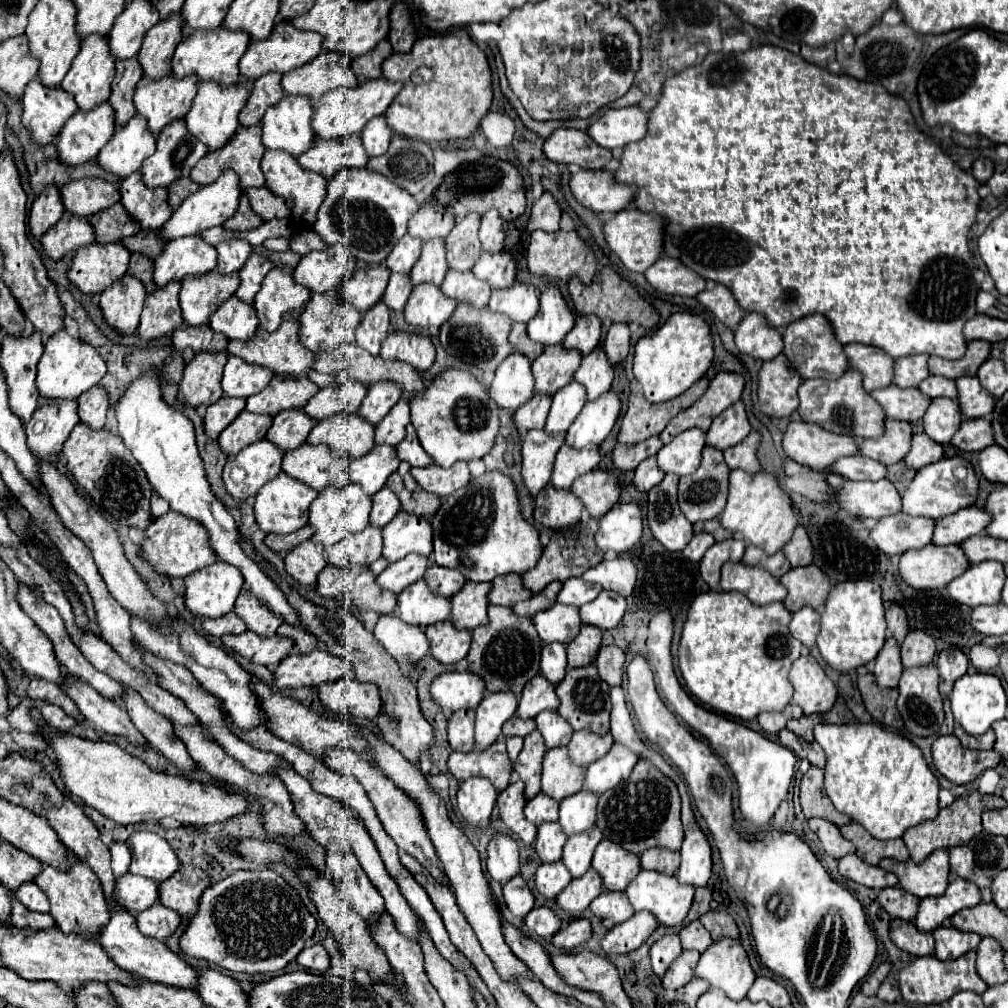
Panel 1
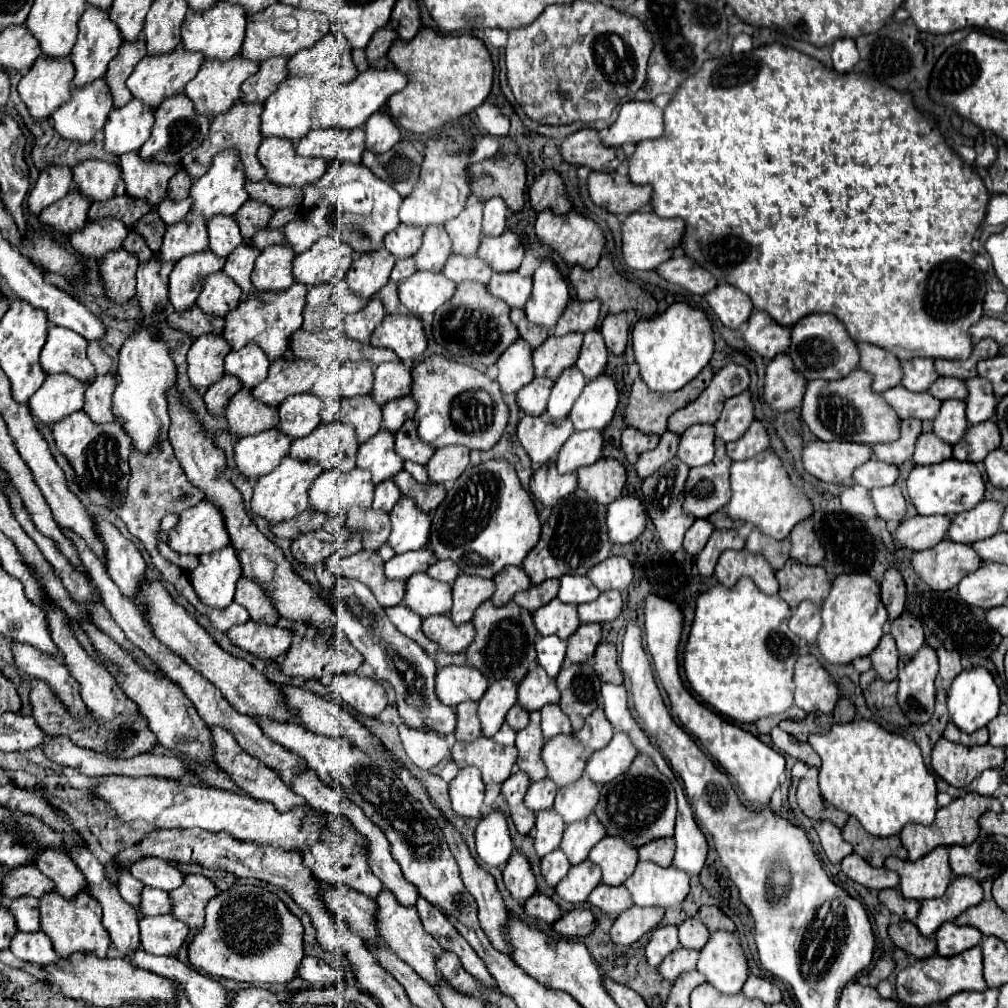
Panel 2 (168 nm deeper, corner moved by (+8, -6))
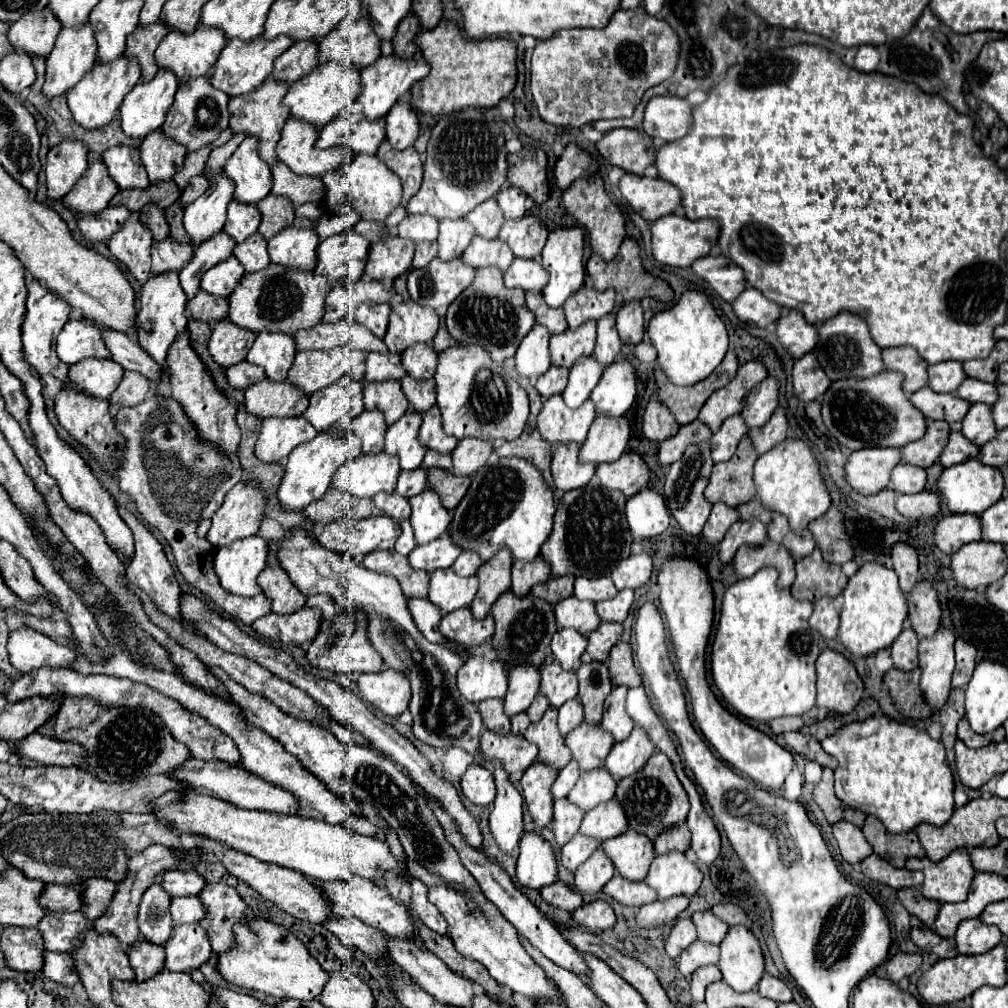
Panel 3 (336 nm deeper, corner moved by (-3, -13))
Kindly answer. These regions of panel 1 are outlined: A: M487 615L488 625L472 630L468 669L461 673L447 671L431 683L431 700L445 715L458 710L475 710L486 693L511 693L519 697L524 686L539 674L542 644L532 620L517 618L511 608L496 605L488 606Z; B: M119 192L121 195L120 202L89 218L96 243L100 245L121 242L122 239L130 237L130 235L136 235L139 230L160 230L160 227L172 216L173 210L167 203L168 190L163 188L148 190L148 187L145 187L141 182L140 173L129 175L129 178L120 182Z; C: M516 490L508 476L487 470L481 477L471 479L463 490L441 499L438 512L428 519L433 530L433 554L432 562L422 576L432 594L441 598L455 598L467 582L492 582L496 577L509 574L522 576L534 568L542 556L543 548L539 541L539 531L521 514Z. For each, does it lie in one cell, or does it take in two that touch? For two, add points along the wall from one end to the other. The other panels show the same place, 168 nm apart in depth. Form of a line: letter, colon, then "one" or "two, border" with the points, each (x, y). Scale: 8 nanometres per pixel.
A: two, border (466, 670), (480, 678), (484, 683), (484, 690), (486, 692)
B: two, border (120, 202), (124, 211), (139, 229)
C: two, border (432, 562), (434, 561), (449, 568), (459, 569), (467, 581)

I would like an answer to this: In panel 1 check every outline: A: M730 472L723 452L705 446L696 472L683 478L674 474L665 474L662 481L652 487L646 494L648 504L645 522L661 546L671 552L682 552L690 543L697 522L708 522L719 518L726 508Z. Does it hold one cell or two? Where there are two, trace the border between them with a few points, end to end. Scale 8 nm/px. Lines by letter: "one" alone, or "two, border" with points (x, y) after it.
A: two, border (679, 478), (676, 484), (676, 505), (680, 513), (693, 525)

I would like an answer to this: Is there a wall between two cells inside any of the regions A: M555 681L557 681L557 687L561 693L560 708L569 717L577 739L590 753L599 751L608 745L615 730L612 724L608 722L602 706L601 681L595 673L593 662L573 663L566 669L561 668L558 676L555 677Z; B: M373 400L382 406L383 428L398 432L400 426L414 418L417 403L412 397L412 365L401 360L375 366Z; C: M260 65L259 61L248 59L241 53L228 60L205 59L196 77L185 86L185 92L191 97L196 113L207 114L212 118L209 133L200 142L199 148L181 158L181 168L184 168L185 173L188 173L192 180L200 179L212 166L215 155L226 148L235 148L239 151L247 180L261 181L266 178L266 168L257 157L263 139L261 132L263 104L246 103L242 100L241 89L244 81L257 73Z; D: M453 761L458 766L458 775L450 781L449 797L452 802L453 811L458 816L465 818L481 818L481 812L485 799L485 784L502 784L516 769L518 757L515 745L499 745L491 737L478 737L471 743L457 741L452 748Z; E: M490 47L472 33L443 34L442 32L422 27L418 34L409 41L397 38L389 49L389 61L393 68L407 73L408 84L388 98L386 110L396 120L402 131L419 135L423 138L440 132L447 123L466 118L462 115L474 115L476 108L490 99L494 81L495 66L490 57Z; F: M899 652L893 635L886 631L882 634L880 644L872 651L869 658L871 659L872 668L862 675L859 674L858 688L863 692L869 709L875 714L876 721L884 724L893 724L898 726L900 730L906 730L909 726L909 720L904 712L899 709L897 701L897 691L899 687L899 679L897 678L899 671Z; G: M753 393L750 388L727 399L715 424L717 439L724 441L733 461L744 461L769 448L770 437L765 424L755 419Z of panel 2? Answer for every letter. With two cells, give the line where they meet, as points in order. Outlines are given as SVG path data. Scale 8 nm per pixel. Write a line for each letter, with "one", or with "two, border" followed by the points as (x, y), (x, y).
A: two, border (601, 705), (584, 720), (582, 726), (575, 732)
B: two, border (410, 394), (391, 398), (382, 406)
C: two, border (241, 98), (238, 98), (226, 110), (217, 114), (212, 119)
D: two, border (459, 769), (468, 765), (475, 766), (480, 771), (481, 779), (485, 783)
E: one
F: two, border (872, 668), (884, 680), (896, 678)
G: two, border (755, 419), (738, 438), (727, 444)

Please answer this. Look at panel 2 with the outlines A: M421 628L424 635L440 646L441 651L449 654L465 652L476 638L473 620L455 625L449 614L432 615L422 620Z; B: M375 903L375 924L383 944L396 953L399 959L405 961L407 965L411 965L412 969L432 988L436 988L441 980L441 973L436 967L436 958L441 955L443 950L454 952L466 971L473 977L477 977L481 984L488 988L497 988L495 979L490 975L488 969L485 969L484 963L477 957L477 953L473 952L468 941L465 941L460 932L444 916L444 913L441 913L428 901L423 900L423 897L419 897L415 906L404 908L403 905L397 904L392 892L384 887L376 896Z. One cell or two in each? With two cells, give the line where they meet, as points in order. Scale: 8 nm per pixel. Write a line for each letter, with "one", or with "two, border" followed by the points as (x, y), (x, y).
A: one
B: two, border (415, 906), (423, 928), (443, 949)

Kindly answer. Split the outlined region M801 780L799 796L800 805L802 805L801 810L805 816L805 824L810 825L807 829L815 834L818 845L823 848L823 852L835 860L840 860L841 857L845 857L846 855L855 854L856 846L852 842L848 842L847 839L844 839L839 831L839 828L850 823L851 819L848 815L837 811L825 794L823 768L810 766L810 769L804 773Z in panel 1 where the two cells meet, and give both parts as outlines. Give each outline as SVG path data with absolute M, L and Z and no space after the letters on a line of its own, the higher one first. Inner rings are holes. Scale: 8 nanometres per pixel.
M810 766L800 781L800 805L805 821L812 818L826 819L837 827L851 822L850 817L837 811L825 794L823 768Z
M812 818L805 821L805 824L810 825L807 828L808 831L815 834L818 845L828 856L840 860L841 857L855 854L856 846L842 837L839 827L834 823L830 823L826 819Z

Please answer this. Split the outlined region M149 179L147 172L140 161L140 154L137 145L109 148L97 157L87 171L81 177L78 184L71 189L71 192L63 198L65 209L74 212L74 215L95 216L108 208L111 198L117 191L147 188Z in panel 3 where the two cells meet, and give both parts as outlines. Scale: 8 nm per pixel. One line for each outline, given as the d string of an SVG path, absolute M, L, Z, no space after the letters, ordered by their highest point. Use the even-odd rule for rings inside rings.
M133 145L132 147L122 146L109 148L107 151L103 152L99 158L105 163L107 173L109 174L109 177L111 177L111 180L113 180L114 184L116 184L116 187L118 187L118 191L144 189L150 185L147 172L140 161L137 145Z
M97 157L88 165L84 176L62 202L65 209L74 212L74 215L95 216L108 208L111 198L117 191L118 187L109 177L105 163Z

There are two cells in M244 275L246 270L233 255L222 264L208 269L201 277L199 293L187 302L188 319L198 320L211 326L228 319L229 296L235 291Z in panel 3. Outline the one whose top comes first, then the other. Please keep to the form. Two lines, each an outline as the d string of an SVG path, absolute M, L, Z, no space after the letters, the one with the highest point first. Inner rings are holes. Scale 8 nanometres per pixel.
M231 255L222 264L215 265L203 274L201 289L211 296L229 299L244 275L246 270L243 269L243 265Z
M200 289L195 298L188 300L186 316L188 319L198 320L215 325L221 320L228 319L229 304L226 298L217 298Z

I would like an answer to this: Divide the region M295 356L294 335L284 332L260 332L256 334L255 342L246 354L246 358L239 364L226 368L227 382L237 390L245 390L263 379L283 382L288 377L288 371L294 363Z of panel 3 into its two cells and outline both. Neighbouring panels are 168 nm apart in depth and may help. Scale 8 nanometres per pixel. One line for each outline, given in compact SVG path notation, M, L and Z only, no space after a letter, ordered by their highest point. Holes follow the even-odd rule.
M260 332L245 361L263 368L266 379L283 382L294 363L296 348L294 335L284 332Z
M245 359L239 364L226 368L226 377L229 386L237 390L245 390L249 386L266 379L263 368L249 364Z

